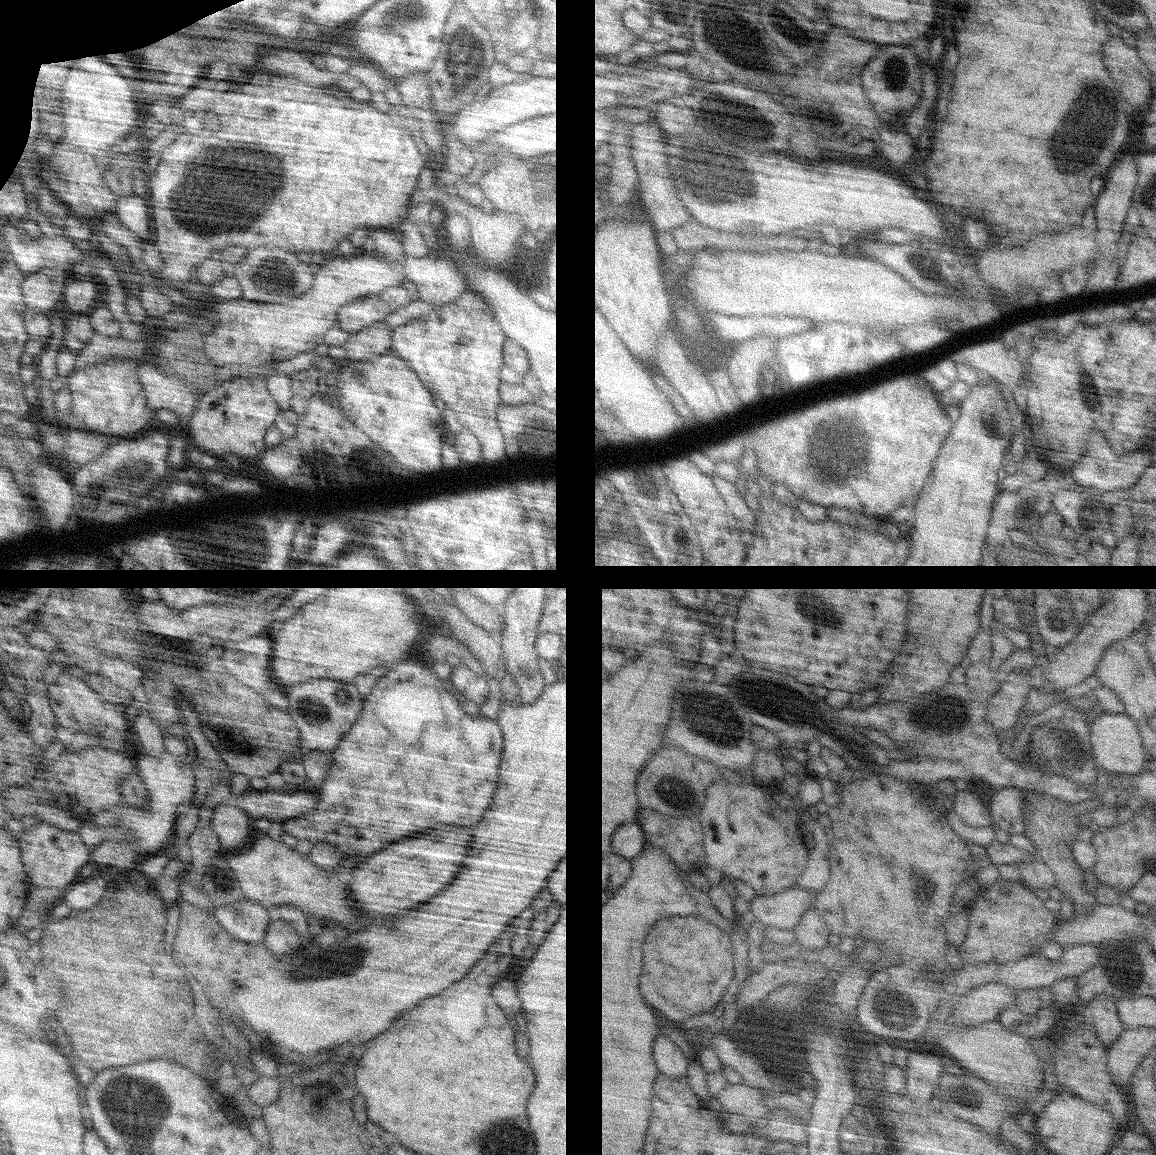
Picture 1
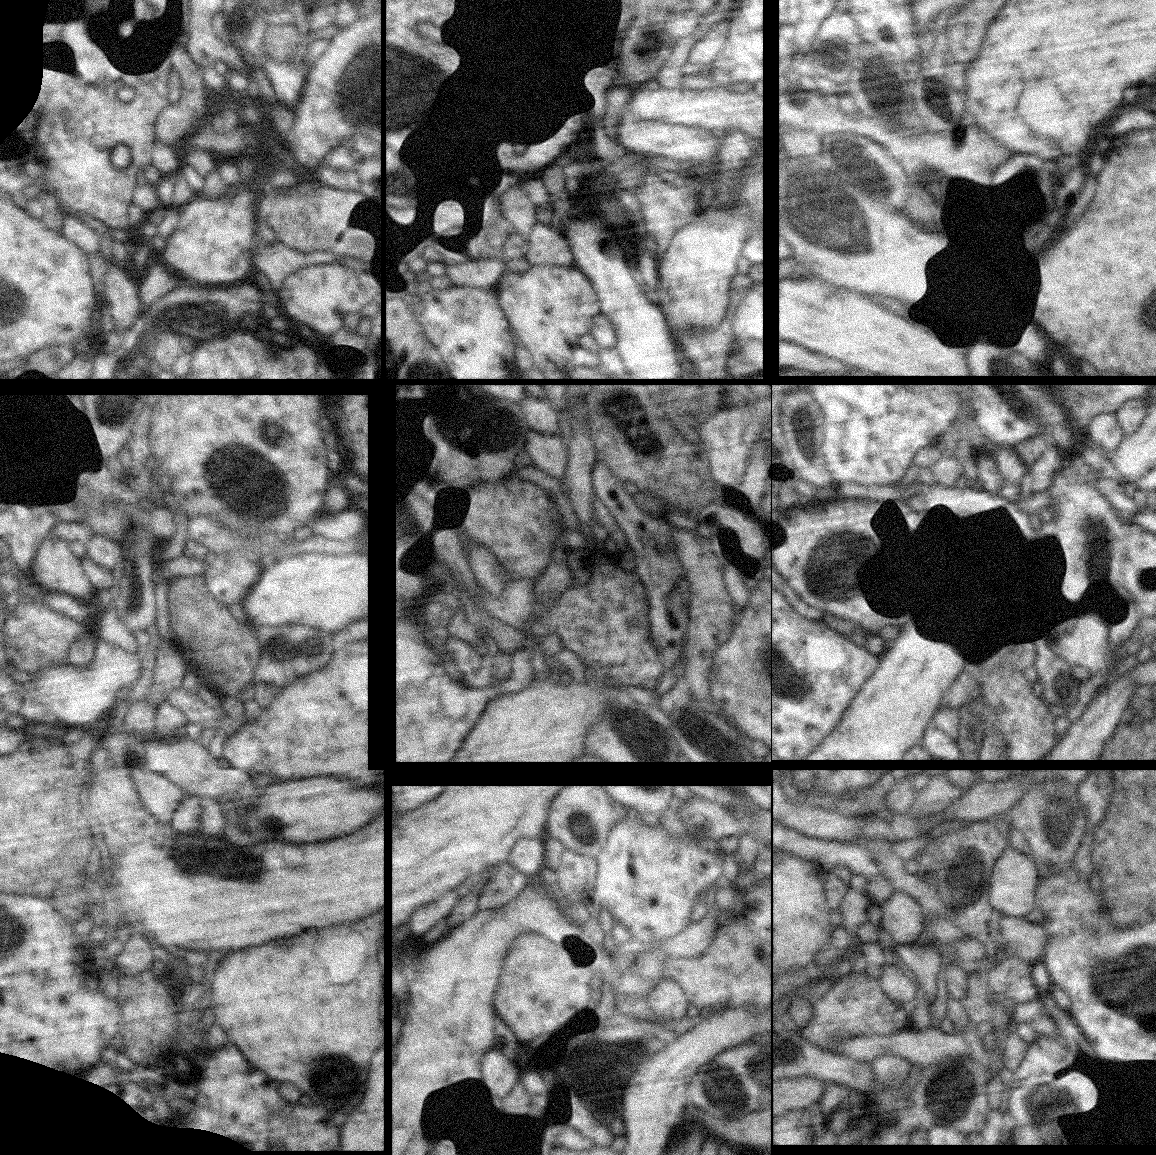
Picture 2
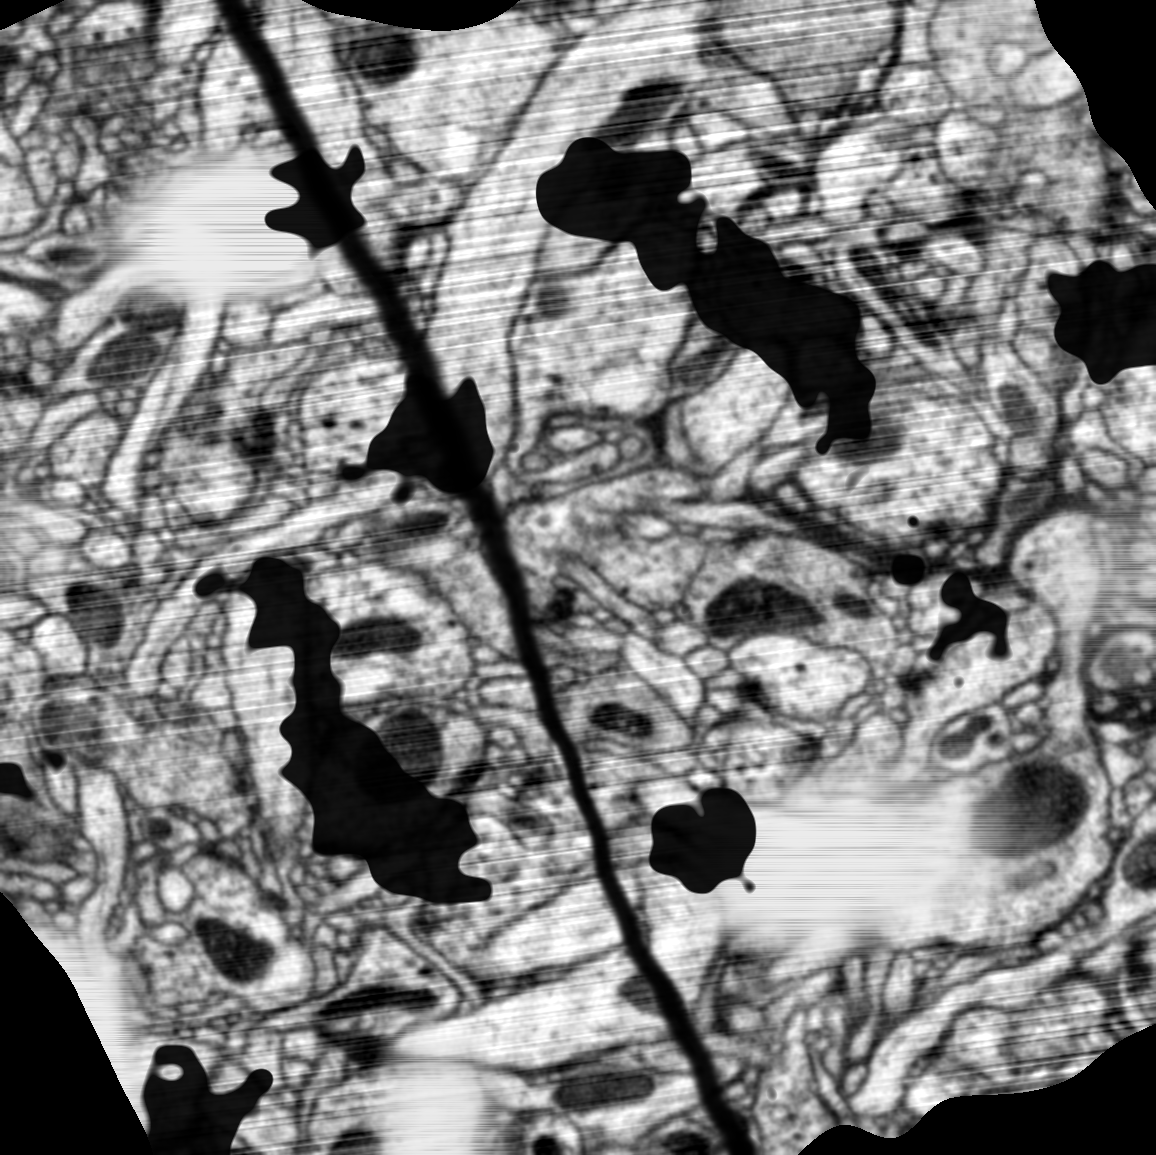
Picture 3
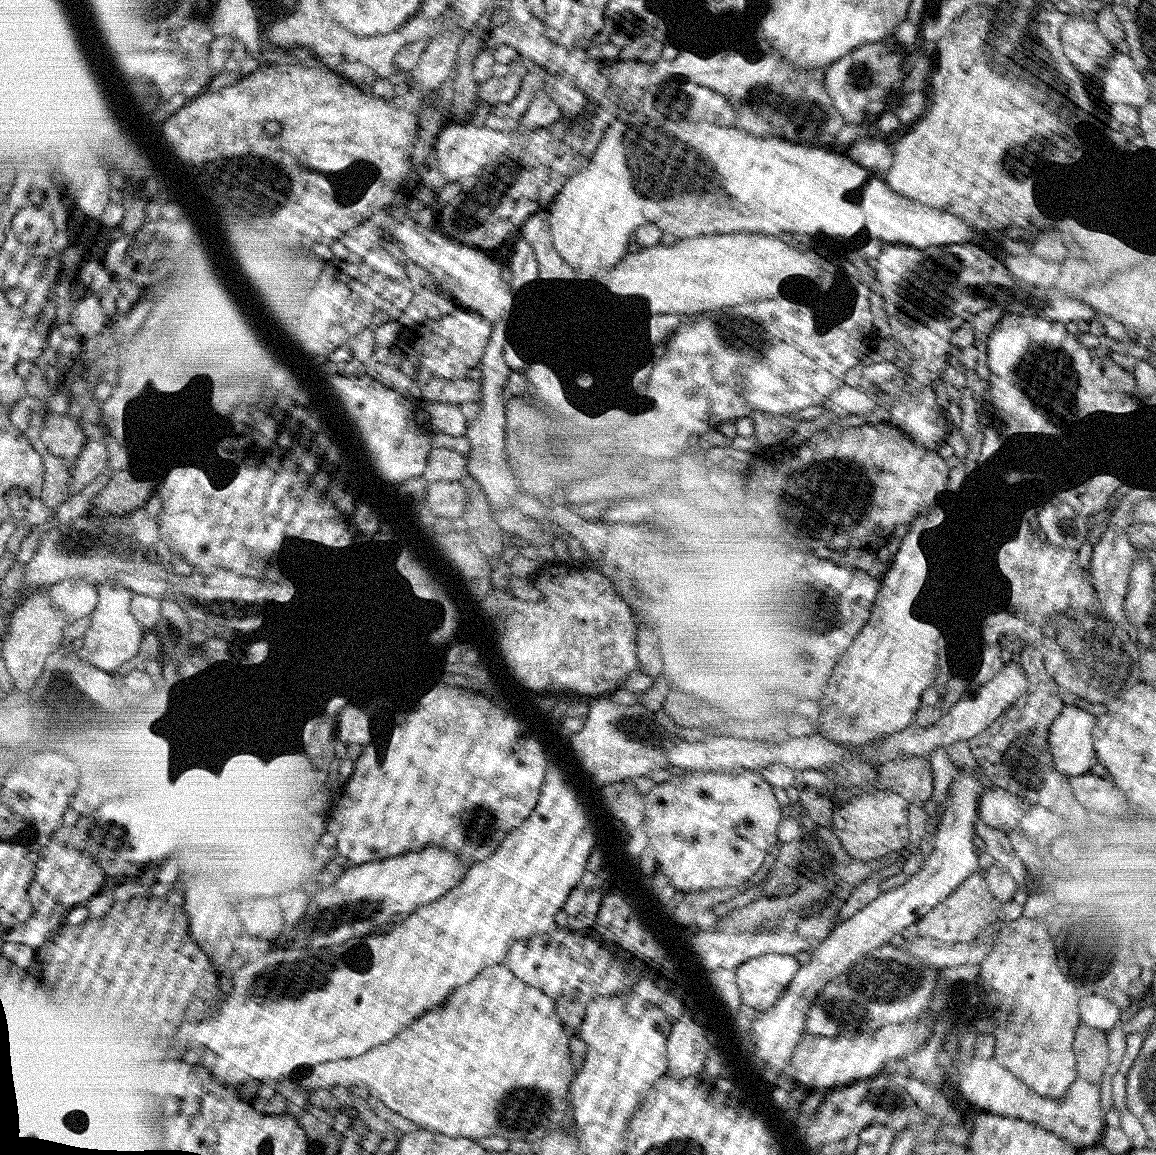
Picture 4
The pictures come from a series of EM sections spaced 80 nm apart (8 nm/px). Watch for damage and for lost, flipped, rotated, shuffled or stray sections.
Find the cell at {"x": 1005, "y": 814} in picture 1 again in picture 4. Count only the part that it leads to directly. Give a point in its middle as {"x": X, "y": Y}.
{"x": 998, "y": 808}

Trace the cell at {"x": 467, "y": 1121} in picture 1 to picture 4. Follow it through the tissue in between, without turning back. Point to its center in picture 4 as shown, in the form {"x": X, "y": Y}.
{"x": 489, "y": 1061}

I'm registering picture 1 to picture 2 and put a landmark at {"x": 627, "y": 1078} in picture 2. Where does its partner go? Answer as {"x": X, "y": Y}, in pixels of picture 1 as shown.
{"x": 797, "y": 1026}

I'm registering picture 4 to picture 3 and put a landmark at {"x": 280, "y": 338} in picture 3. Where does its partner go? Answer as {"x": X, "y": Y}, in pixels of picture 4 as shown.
{"x": 742, "y": 940}

